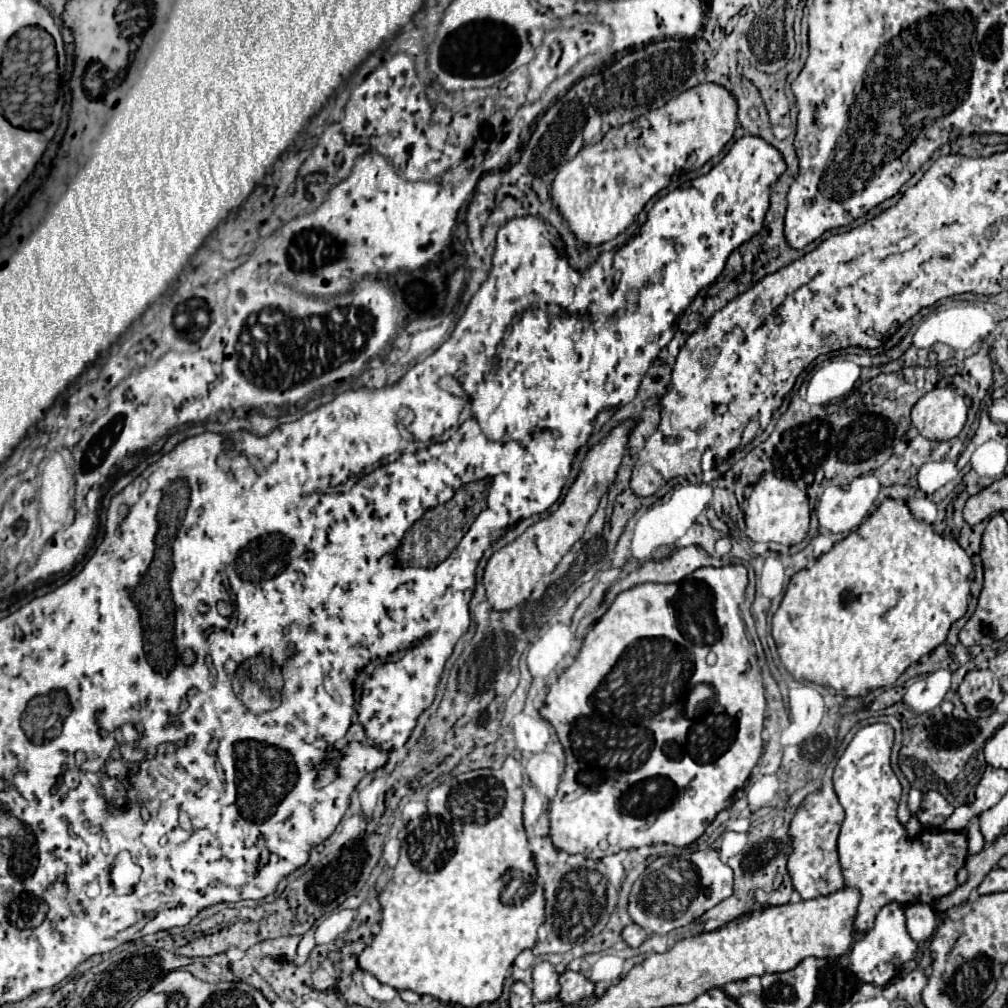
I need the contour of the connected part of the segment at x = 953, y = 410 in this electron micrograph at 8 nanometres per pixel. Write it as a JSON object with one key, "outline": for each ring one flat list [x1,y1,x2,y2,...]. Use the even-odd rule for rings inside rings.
{"outline":[[935,388,927,392,911,410,913,426,929,440,955,438,967,421,968,406,953,388]]}

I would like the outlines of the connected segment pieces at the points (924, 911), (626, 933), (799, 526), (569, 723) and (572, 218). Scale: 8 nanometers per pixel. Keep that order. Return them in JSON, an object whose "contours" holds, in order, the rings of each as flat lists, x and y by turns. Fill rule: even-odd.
{"contours":[[[911,904,905,908,905,920,907,920,907,932,915,942,923,942,931,938,937,926,937,918,931,906,927,904]],[[629,924,629,926,623,928,621,936,623,936,623,940,627,942,627,946,637,948,637,946,641,946,641,942,647,938,647,932,645,932,641,926,637,926,637,924]],[[763,474,753,486,751,496,745,504,745,534,753,542,779,542,793,546,803,542,810,527,810,507,807,493,797,482,777,478,773,474]],[[729,564,729,566,719,566,719,568,703,566,701,570,695,570,693,574,689,574,689,578,683,578,679,584,641,584,641,586,633,586,621,592,615,598,615,602,609,606,609,610,591,626,591,630,587,632,583,640,579,656,557,678,557,682,549,686,549,694,541,708,541,716,557,730,559,742,563,744,565,758,567,758,567,766,561,776,559,790,553,802,549,804,551,838,559,850,567,854,585,854,587,858,599,860,607,854,615,854,621,850,639,848,647,844,659,844,659,842,673,844,673,846,689,846,705,832,705,828,715,820,715,816,721,810,731,806,733,792,745,786,753,766,757,764,761,756,761,750,763,750,761,730,763,730,763,720,765,720,765,688,761,682,761,668,757,664,755,644,747,640,745,622,739,614,739,604,743,602,745,588,747,588,745,566,741,564],[711,650,715,650,717,654,717,662,713,666,705,662],[699,684,709,684,713,688,713,698,689,698,691,690],[601,840,609,842,607,850,599,848]],[[701,82,695,88,681,92,677,98,665,102,665,106,651,110,639,116,633,122,623,126,609,128,609,132,591,146,583,146,575,158,571,158,555,176,551,186,551,200,559,208,559,212,567,218,569,228,575,232,579,246,601,244,617,234,621,234,635,216,643,210,649,198,653,198,659,190,671,184,671,176,679,174,685,168,689,156,695,156,693,166,701,168,709,158,717,156,723,146,733,138,737,126,737,100,725,90,725,86,715,82]]]}

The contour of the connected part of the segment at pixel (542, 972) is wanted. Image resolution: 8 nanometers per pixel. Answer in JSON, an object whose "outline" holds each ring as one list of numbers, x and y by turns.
{"outline":[[539,962,533,966,533,996,537,1002,547,1002,559,994,559,974,549,962]]}

